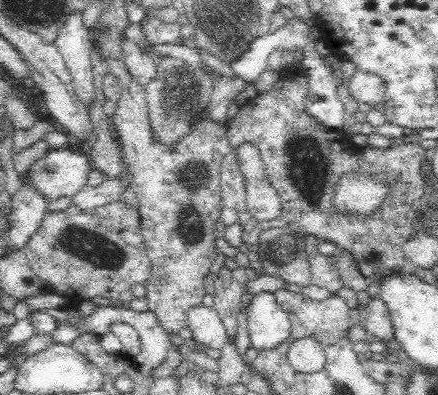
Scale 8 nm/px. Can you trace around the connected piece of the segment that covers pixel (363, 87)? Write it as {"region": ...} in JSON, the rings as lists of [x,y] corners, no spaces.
{"region":[[[355,71],[349,77],[349,81],[346,91],[348,91],[352,103],[356,103],[358,106],[364,104],[364,106],[372,108],[383,103],[386,87],[384,82],[380,82],[375,75]]]}

